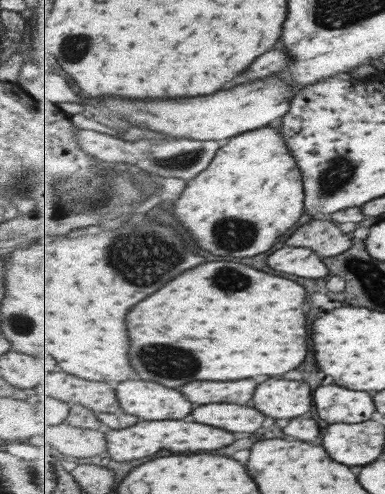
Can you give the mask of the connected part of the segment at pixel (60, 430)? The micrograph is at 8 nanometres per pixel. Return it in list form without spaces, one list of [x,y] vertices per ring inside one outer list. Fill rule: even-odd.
[[[68,423],[54,424],[50,433],[41,430],[39,434],[34,434],[34,443],[40,445],[52,445],[56,453],[70,455],[70,457],[96,457],[104,453],[106,447],[106,437],[102,431],[94,429],[84,429],[80,426],[73,426]]]

